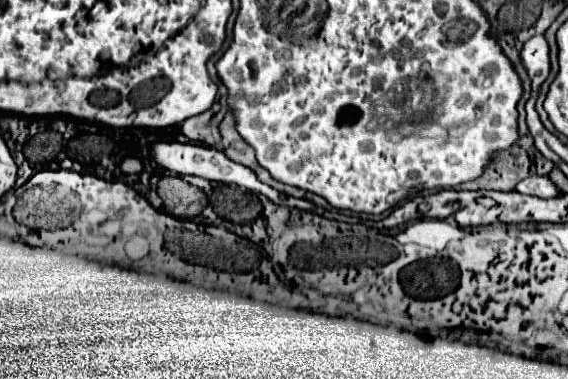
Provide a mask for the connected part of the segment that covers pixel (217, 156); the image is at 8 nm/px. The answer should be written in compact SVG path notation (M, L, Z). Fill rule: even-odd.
M158 142L158 144L152 146L152 156L154 156L154 160L156 160L160 166L164 166L164 168L168 168L168 170L180 174L180 176L184 176L184 174L194 174L194 176L202 176L202 178L212 180L212 182L236 184L236 186L242 186L242 188L246 188L246 190L250 190L250 192L264 194L266 198L270 198L270 200L274 200L274 202L280 202L280 204L284 204L284 206L310 208L312 212L316 212L318 215L328 214L324 208L318 208L318 206L314 206L314 204L308 202L308 200L298 200L298 198L290 198L290 200L286 200L286 196L284 196L284 198L278 196L278 192L276 192L274 188L270 188L268 184L260 182L260 180L256 178L256 174L254 174L250 168L246 168L246 166L242 166L242 164L238 164L238 162L232 162L232 160L226 158L226 154L220 152L220 150L212 150L212 148L206 148L206 146L194 146L194 144Z

